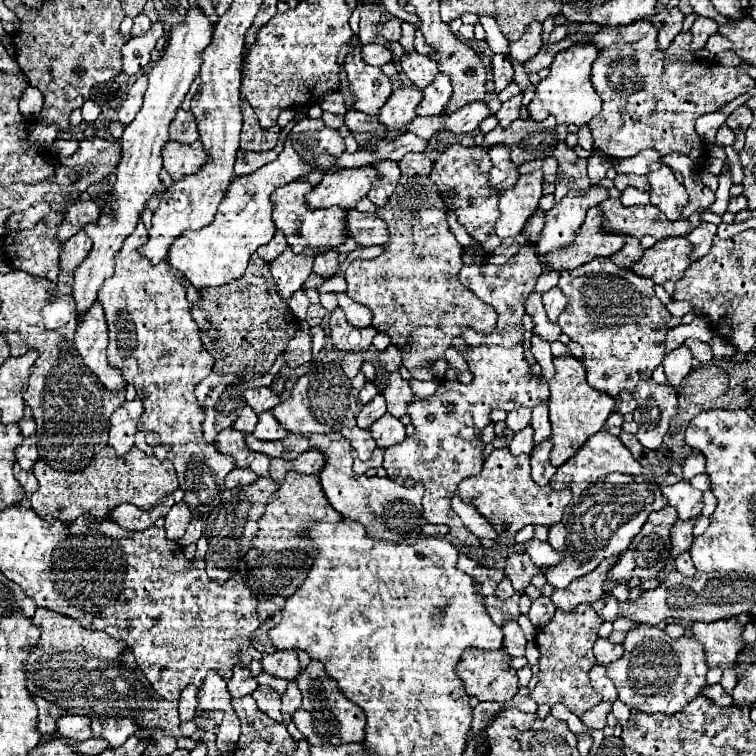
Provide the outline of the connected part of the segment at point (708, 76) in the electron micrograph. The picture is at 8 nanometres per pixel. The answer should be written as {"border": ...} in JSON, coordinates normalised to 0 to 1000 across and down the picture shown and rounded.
{"border":[[[843,26],[824,37],[798,34],[798,40],[792,40],[792,50],[787,50],[787,58],[795,61],[795,71],[787,79],[782,108],[790,124],[798,130],[798,143],[776,164],[787,185],[784,196],[813,212],[835,209],[856,196],[866,196],[874,206],[888,201],[901,201],[917,209],[919,225],[927,228],[933,222],[933,214],[922,214],[922,209],[935,206],[935,193],[930,193],[927,183],[919,175],[919,156],[935,148],[948,148],[962,135],[972,132],[980,124],[988,124],[999,114],[999,106],[980,90],[962,90],[948,82],[917,77],[911,42],[901,42],[882,66],[872,66],[869,37],[858,26]]]}

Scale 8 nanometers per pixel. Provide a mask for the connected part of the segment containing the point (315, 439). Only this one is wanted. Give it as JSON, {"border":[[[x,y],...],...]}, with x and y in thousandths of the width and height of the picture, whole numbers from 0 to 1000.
{"border":[[[422,574],[411,577],[411,590],[419,590],[433,603],[433,614],[425,622],[425,640],[433,653],[435,667],[462,688],[478,690],[491,706],[491,712],[512,714],[512,717],[530,717],[538,712],[554,712],[560,706],[560,696],[565,688],[560,685],[557,659],[560,659],[560,640],[549,640],[546,646],[528,643],[517,632],[485,632],[483,627],[470,627],[464,622],[467,606],[462,601],[462,585],[448,574]]]}

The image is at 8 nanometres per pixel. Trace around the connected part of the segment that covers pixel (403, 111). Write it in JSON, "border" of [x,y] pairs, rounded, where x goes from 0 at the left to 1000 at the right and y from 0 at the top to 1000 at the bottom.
{"border":[[[554,116],[520,119],[517,130],[501,148],[501,161],[507,161],[515,172],[509,185],[525,183],[528,172],[533,172],[549,156],[549,143],[554,140],[557,130],[560,130],[560,122]]]}

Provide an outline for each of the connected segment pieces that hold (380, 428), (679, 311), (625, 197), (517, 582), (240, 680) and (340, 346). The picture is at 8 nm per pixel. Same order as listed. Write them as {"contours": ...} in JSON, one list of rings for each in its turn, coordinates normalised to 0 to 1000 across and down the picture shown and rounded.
{"contours":[[[[509,548],[507,553],[501,553],[488,569],[493,574],[499,593],[517,593],[536,582],[536,563],[517,548]]],[[[888,397],[888,399],[882,402],[882,410],[885,410],[890,418],[896,418],[896,421],[903,421],[903,418],[906,418],[906,415],[911,415],[911,413],[919,413],[922,418],[930,418],[930,413],[919,410],[914,399],[898,399],[898,397]]],[[[827,249],[821,254],[819,267],[824,272],[837,272],[837,270],[858,270],[858,254],[848,254],[843,249]]],[[[676,733],[668,746],[668,757],[673,767],[679,770],[679,778],[692,786],[697,772],[702,772],[702,765],[710,759],[721,759],[721,749],[708,749],[697,733]]],[[[311,881],[308,884],[308,894],[300,902],[303,907],[303,918],[306,921],[327,921],[332,918],[343,905],[337,902],[337,897],[329,892],[329,886],[324,881]]],[[[446,407],[438,415],[435,434],[438,434],[438,452],[451,466],[478,466],[478,463],[485,463],[491,458],[496,442],[499,442],[493,431],[483,434],[464,431],[456,423],[456,415],[454,415],[451,407]]]]}

